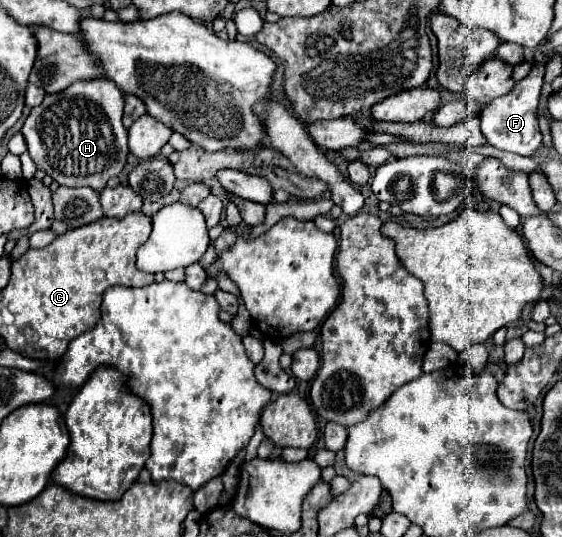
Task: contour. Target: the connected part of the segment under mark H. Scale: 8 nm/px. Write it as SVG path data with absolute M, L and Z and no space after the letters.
M91 79L91 81L77 81L61 93L45 95L43 103L33 107L29 117L23 123L21 133L27 141L27 151L37 165L37 169L45 171L53 177L59 185L65 187L91 187L101 191L111 177L117 177L127 161L129 147L127 147L127 129L121 123L123 117L123 93L115 87L111 79Z

